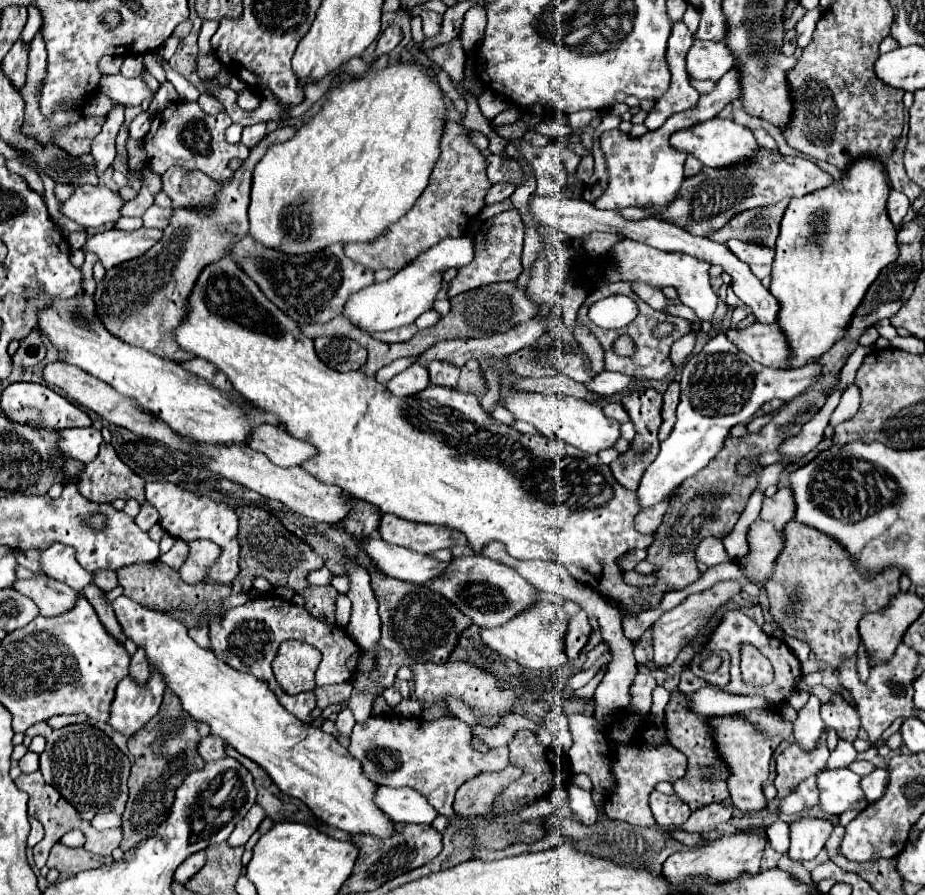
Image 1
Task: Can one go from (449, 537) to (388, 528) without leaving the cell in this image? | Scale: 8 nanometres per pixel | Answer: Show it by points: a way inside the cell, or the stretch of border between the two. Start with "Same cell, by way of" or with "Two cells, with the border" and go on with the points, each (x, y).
Same cell, by way of (418, 535)

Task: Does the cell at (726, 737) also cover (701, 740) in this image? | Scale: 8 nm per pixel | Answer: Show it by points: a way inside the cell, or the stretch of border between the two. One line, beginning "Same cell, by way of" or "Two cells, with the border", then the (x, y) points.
Two cells, with the border (706, 717), (706, 721), (710, 723), (711, 736), (716, 741), (715, 748), (718, 750), (725, 766), (729, 769), (727, 788), (729, 789), (730, 799)

